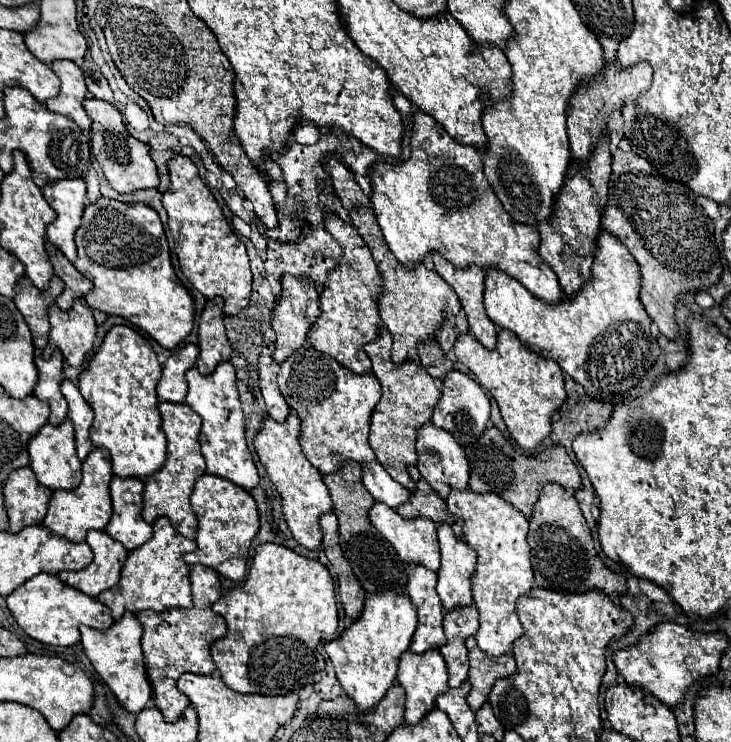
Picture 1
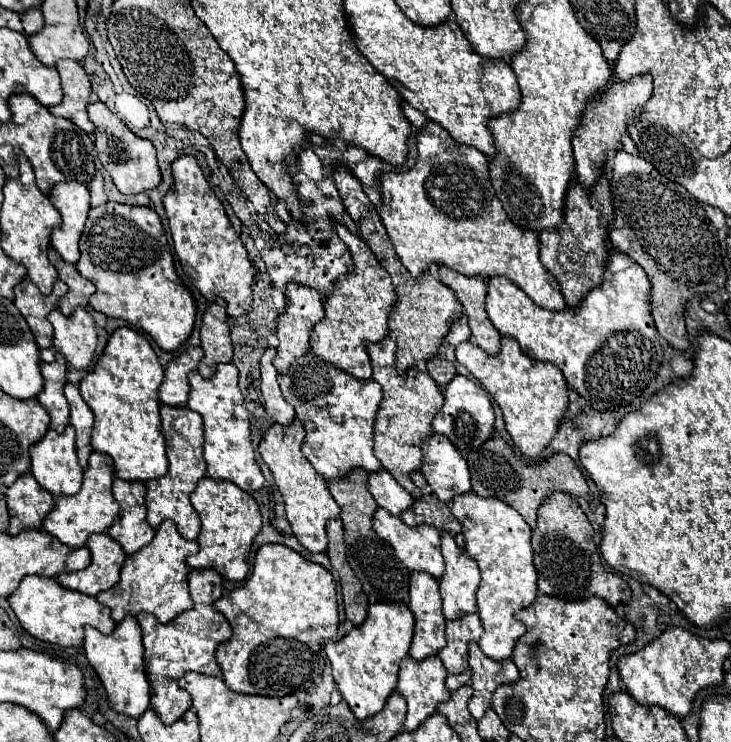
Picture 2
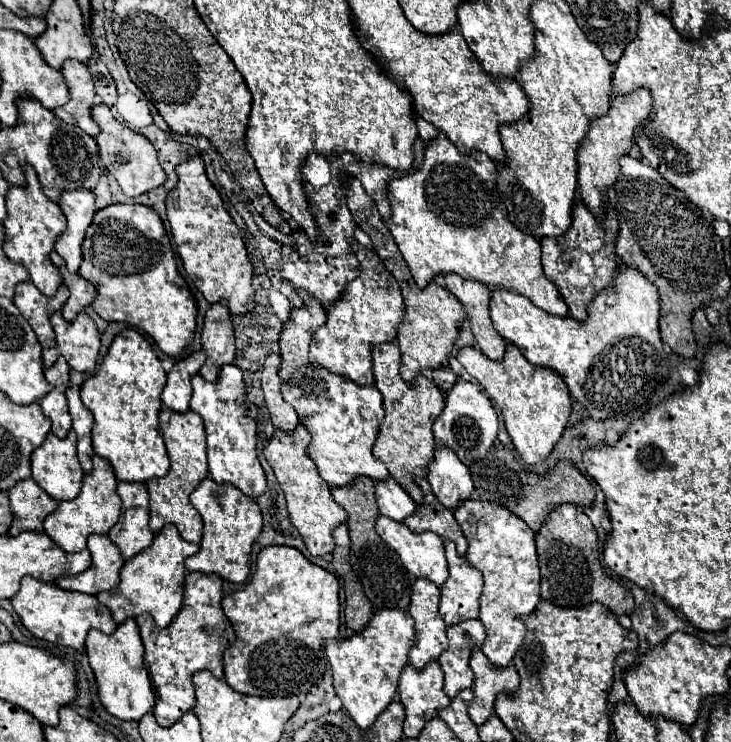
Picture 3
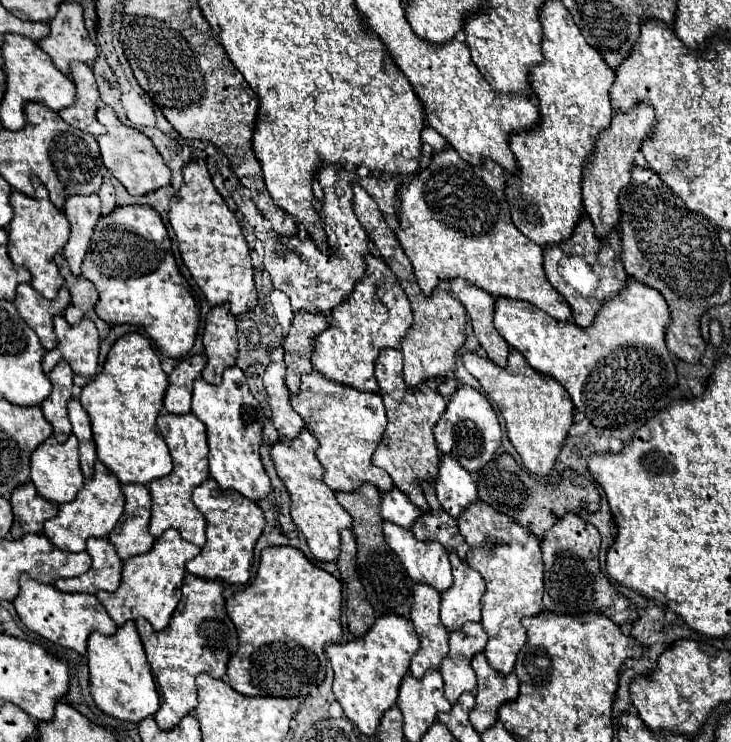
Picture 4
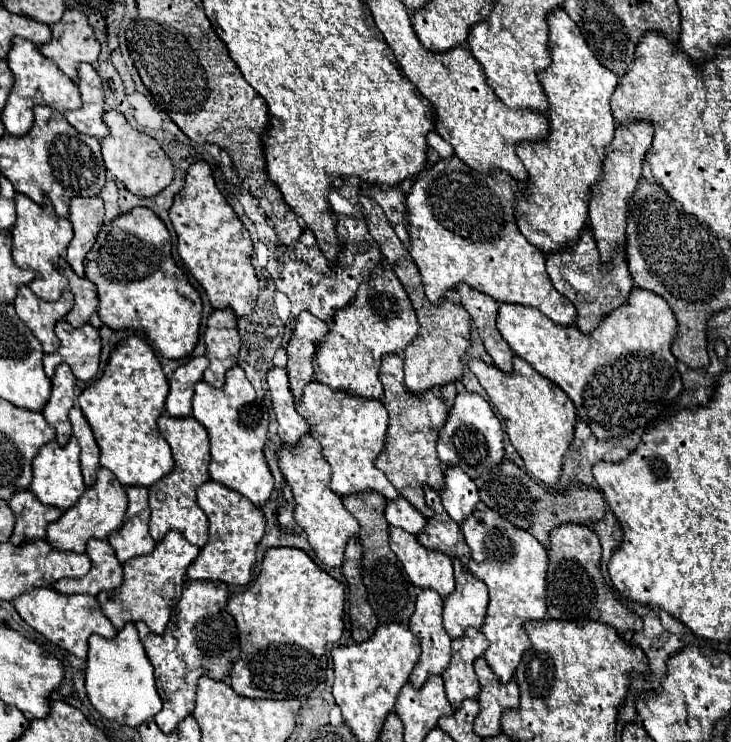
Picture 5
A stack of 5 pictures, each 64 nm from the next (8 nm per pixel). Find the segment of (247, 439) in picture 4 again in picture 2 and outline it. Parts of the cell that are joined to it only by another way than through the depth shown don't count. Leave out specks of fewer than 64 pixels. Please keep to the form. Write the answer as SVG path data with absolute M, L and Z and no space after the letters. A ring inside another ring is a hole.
M218 364L218 370L210 378L202 378L196 370L188 374L190 396L186 406L198 412L204 420L204 460L208 464L208 476L214 480L230 480L246 492L256 492L264 484L264 476L254 458L250 440L250 416L244 408L244 398L238 388L238 370L234 364Z

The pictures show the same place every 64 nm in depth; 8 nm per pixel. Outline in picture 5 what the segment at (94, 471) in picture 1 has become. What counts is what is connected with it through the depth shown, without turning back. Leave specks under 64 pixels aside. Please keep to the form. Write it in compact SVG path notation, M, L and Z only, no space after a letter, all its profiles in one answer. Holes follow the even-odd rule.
M100 466L96 472L96 482L84 490L80 500L72 508L64 510L62 516L48 526L46 540L56 550L68 550L68 552L82 554L90 538L106 538L114 528L122 526L126 508L128 508L128 498L126 498L124 486L116 480L116 476L110 470Z

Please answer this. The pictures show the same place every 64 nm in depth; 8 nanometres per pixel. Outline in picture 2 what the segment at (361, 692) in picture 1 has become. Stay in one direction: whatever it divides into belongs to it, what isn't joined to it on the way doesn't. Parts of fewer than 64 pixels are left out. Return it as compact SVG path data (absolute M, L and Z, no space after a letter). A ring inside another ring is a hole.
M376 602L368 606L368 616L360 626L352 628L342 640L328 642L324 646L326 656L332 662L338 690L358 720L366 720L384 708L388 696L396 688L398 666L402 658L408 656L412 636L414 614L410 612L408 604Z

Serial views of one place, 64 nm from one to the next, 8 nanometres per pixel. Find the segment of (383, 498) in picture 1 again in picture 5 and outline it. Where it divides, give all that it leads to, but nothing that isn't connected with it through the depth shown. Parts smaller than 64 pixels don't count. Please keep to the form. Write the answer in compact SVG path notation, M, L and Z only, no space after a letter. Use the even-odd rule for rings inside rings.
M398 496L396 500L388 500L386 510L384 510L384 518L388 520L390 526L402 528L414 536L418 532L422 532L422 526L426 524L426 518L402 496Z

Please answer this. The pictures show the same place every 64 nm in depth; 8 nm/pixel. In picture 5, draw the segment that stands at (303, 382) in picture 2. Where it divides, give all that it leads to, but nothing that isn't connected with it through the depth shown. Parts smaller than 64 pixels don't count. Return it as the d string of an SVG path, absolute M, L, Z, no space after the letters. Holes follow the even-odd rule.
M312 380L304 386L302 398L296 400L296 410L308 422L310 434L322 444L322 456L332 468L330 488L338 496L358 494L372 488L388 500L398 498L398 492L386 474L374 466L374 458L382 452L388 430L388 412L380 400L362 398L352 392L340 392L320 384L318 380Z

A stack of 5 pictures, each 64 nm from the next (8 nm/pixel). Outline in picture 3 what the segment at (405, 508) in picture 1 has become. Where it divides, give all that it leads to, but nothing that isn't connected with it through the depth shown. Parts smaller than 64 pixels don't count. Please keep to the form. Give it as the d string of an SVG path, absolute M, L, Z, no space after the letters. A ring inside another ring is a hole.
M420 478L416 480L416 484L422 488L424 492L424 502L416 508L414 514L410 514L404 524L414 530L414 532L426 532L426 530L432 530L436 532L440 538L444 540L452 540L458 548L458 554L466 554L468 550L468 540L462 536L462 530L458 528L458 522L454 520L454 514L442 506L438 502L438 498L434 496L430 484L426 478Z

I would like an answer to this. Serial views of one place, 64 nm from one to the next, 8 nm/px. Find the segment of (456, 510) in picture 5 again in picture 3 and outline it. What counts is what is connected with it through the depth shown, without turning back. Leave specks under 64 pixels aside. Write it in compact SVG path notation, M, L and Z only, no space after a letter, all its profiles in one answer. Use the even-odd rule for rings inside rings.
M446 446L434 448L434 460L426 466L426 480L430 482L436 498L450 510L466 498L474 496L474 484L468 466Z

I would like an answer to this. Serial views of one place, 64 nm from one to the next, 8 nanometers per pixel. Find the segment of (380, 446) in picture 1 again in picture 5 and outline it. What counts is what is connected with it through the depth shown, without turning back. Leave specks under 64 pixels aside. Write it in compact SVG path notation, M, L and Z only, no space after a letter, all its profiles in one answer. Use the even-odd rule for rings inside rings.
M386 354L382 358L378 378L384 388L382 404L388 410L388 434L384 450L380 452L374 464L388 476L400 496L404 496L414 508L418 508L426 518L432 516L432 510L424 502L424 486L442 488L442 462L436 456L436 434L448 416L448 406L434 392L426 390L424 394L414 394L404 384L402 374L402 356Z

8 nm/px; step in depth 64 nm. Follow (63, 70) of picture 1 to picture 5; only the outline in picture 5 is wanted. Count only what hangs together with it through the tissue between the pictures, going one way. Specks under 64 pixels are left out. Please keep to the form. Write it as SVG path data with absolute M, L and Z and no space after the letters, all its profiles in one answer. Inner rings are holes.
M78 64L78 88L82 96L82 106L78 110L64 112L66 120L82 134L96 138L108 136L108 128L102 124L104 112L104 90L98 72L90 64Z

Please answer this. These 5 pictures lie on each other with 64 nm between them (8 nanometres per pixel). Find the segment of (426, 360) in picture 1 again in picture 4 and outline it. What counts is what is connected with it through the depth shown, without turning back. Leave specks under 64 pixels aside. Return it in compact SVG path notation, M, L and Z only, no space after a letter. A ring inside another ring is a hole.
M444 376L444 378L438 378L438 380L436 380L436 390L438 390L446 400L454 394L456 388L458 388L458 380L456 380L454 376Z

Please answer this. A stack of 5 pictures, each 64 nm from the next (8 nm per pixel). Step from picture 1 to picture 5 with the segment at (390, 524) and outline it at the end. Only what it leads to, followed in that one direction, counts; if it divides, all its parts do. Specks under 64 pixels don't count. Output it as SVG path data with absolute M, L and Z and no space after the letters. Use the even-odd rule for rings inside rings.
M390 526L390 548L418 588L436 590L442 598L454 590L452 560L444 552L422 548L416 536L394 526Z

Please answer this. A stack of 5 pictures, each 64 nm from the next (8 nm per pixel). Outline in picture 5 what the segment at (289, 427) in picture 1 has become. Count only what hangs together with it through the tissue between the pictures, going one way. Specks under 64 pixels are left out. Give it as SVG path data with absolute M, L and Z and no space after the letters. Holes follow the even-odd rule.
M304 434L296 446L284 444L278 450L278 466L282 476L294 494L294 520L308 534L308 542L314 548L318 560L330 568L340 568L344 560L344 548L350 536L358 536L358 522L344 508L338 494L330 490L330 466L322 460L322 448L316 438Z

